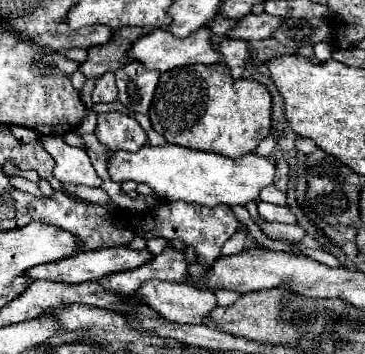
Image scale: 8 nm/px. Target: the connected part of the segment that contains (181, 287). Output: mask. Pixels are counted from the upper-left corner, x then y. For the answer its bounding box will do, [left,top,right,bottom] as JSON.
[137,281,217,323]

